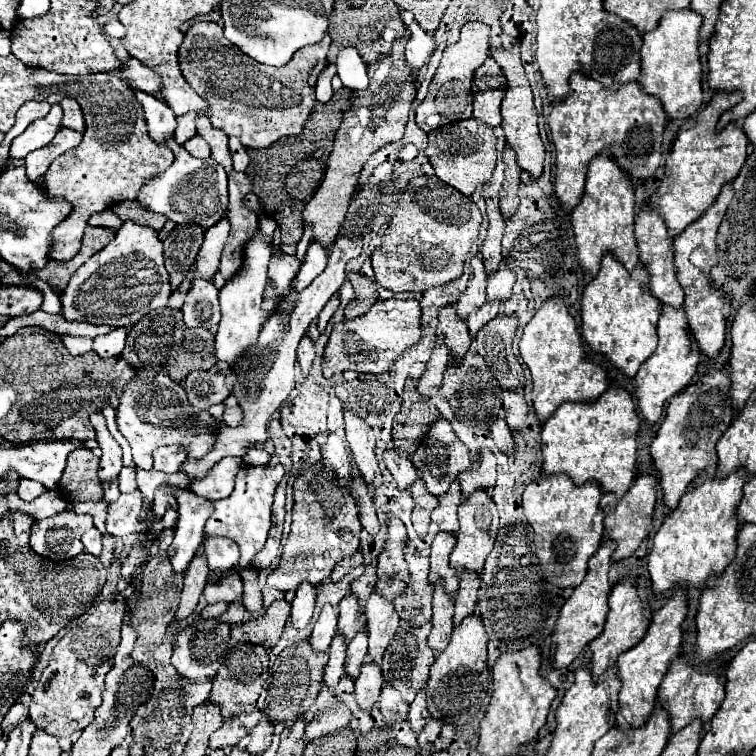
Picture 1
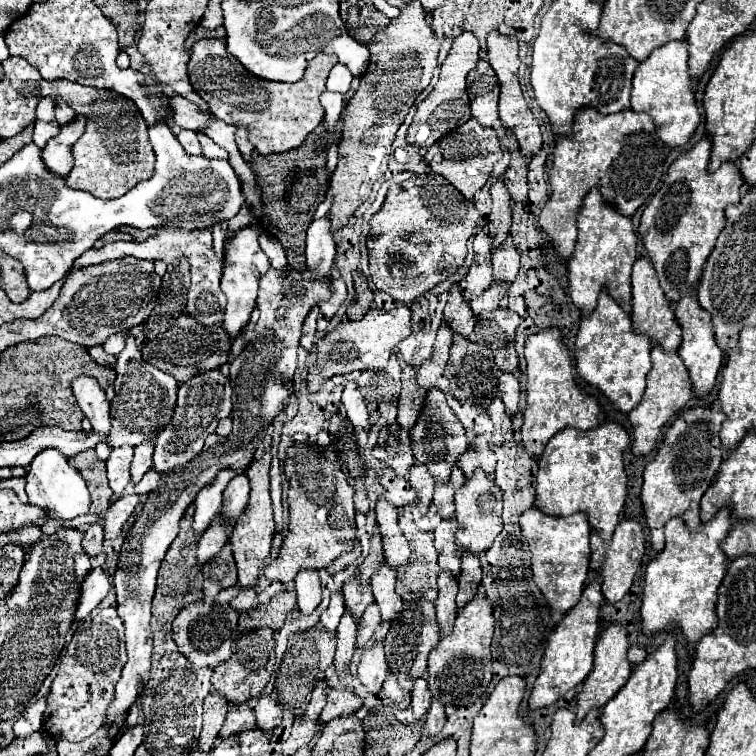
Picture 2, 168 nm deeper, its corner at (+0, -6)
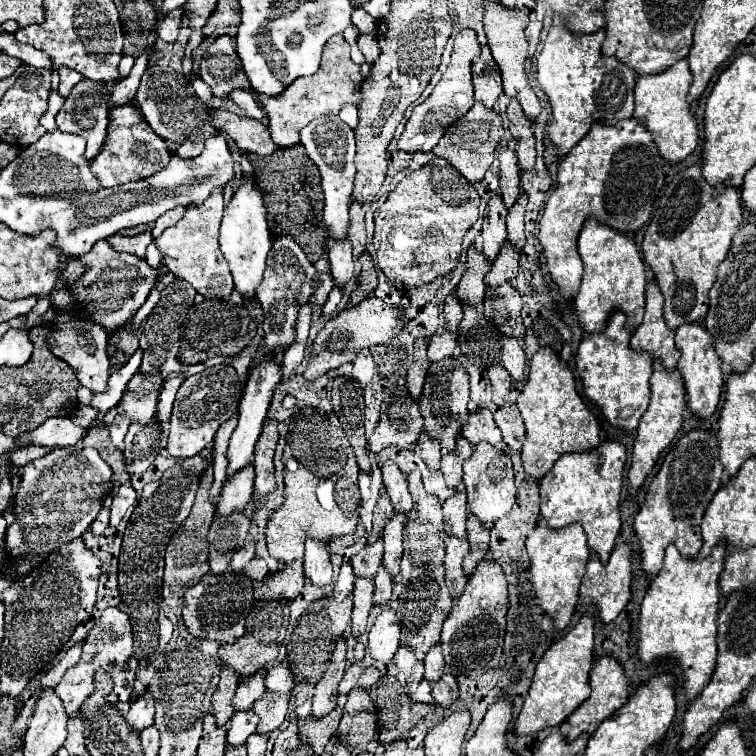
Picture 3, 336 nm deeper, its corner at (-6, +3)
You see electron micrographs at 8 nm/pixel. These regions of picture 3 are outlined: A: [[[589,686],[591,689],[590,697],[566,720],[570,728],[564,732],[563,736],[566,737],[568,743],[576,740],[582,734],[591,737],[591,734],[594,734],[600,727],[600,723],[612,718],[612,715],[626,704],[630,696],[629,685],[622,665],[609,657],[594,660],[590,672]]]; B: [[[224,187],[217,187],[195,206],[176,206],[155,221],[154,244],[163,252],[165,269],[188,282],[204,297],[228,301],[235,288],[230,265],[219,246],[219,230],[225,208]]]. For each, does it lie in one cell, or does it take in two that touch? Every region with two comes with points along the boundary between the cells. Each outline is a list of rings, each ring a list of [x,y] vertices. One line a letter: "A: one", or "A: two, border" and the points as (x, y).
A: one
B: two, border (187, 207), (174, 225), (167, 227), (154, 239)

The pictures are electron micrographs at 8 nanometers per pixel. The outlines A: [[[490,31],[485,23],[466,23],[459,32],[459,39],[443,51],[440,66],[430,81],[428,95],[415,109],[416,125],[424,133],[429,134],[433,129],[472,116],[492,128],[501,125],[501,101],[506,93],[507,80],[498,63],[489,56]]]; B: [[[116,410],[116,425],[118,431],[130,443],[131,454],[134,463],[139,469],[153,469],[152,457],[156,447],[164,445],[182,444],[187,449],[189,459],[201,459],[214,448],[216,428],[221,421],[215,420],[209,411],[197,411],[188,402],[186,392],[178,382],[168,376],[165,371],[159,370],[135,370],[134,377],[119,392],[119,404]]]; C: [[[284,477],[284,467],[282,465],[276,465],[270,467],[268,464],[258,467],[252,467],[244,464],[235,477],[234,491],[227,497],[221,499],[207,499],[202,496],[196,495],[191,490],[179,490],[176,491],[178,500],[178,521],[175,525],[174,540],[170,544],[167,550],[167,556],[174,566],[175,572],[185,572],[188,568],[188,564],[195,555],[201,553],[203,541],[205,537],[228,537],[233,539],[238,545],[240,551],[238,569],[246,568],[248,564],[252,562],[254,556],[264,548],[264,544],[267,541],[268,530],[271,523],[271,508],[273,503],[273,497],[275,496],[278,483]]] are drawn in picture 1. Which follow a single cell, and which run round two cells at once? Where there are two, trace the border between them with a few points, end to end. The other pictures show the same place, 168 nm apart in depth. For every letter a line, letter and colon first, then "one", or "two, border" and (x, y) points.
A: two, border (489, 56), (473, 72), (470, 87), (473, 115)
B: one
C: two, border (213, 499), (213, 509), (204, 526), (205, 536)

